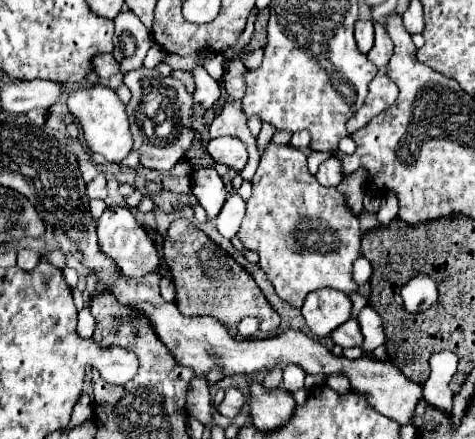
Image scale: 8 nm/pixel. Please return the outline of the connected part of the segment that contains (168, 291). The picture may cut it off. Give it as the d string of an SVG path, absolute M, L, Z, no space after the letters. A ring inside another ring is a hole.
M162 277L159 288L163 299L166 299L166 301L175 301L176 290L171 277Z

